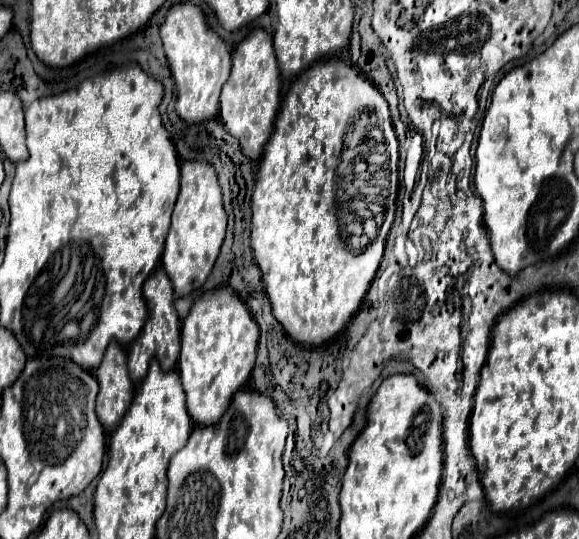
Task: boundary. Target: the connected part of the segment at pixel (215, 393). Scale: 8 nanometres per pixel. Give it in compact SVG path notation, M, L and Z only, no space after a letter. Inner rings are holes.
M219 287L199 297L181 327L179 375L187 395L187 411L197 425L213 425L227 411L231 397L243 389L257 357L259 327L247 305L229 289Z

